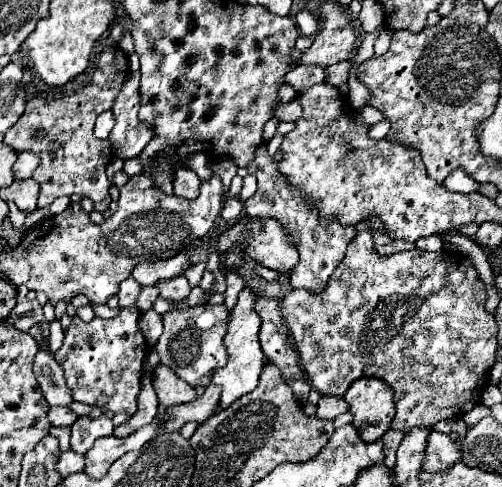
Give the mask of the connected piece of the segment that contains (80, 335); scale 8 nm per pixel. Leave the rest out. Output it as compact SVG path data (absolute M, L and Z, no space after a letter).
M136 307L122 309L114 319L96 317L90 323L84 323L80 317L72 317L70 327L64 331L64 343L54 357L64 369L74 401L100 405L114 413L136 413L136 397L146 357L146 341L138 329Z

